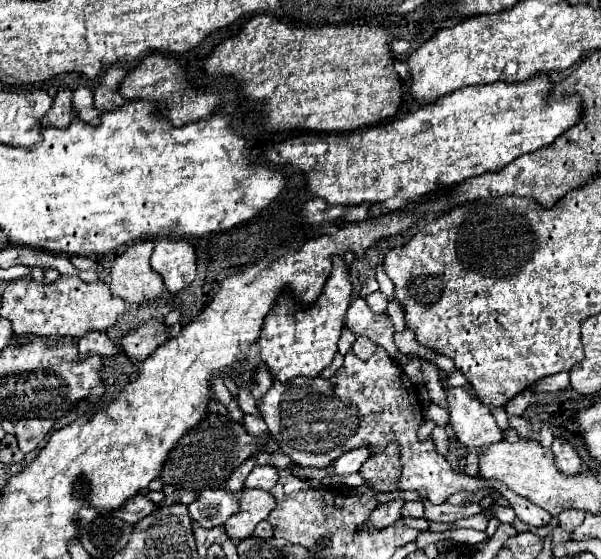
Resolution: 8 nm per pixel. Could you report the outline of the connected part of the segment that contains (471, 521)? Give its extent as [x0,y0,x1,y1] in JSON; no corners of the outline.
[450,513,490,531]

